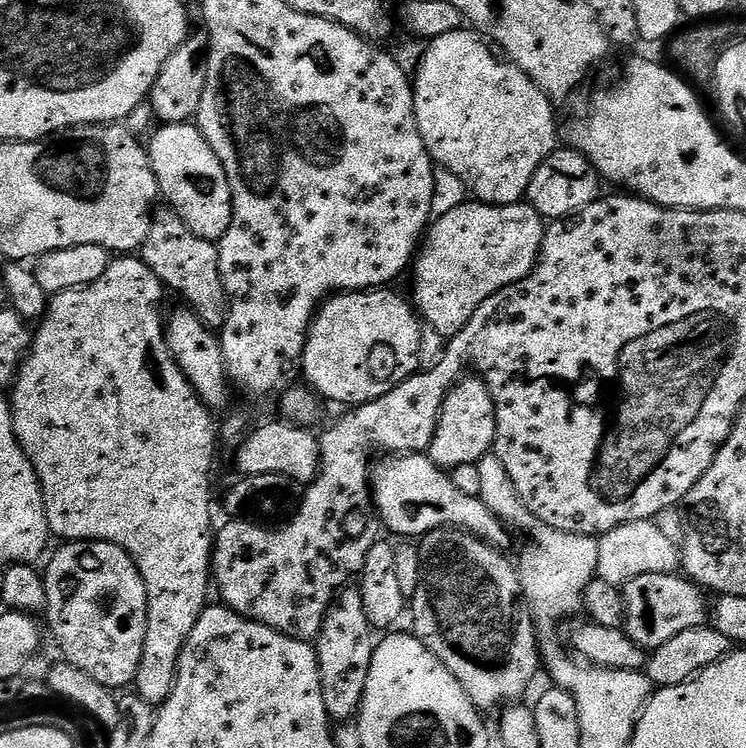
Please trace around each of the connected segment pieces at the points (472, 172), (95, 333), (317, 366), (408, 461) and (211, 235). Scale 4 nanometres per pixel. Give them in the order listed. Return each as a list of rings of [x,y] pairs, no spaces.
[[[461,30],[450,34],[442,34],[442,38],[427,41],[425,48],[428,49],[425,50],[424,57],[421,58],[420,65],[416,68],[416,76],[414,72],[412,97],[414,98],[414,114],[418,122],[418,130],[422,134],[422,142],[426,146],[426,150],[432,156],[433,165],[456,174],[465,184],[467,191],[481,204],[521,203],[527,197],[530,178],[534,178],[534,170],[538,170],[538,166],[542,166],[542,162],[546,157],[555,152],[558,147],[558,141],[556,141],[556,116],[552,113],[553,101],[549,100],[547,94],[521,68],[517,68],[515,64],[501,59],[475,31]]]
[[[117,255],[109,263],[106,274],[102,274],[98,282],[87,284],[85,288],[55,293],[49,299],[44,319],[35,325],[32,347],[28,349],[28,355],[24,357],[24,363],[21,364],[10,388],[14,434],[40,479],[49,533],[55,539],[57,536],[57,541],[60,542],[73,540],[110,542],[126,550],[131,560],[136,563],[138,574],[146,586],[148,625],[146,642],[142,650],[142,662],[138,666],[138,674],[134,681],[134,692],[153,706],[163,704],[172,693],[172,688],[176,685],[178,658],[182,654],[182,646],[186,646],[186,638],[190,638],[190,630],[194,630],[198,618],[210,604],[208,588],[210,592],[214,547],[212,459],[216,456],[216,444],[218,445],[218,428],[215,423],[212,425],[213,413],[207,404],[200,401],[200,395],[192,389],[191,382],[185,378],[183,370],[176,365],[172,351],[168,348],[166,316],[165,313],[160,313],[164,308],[164,296],[166,297],[166,289],[163,282],[158,278],[158,274],[154,274],[154,270],[150,270],[150,266],[146,266],[146,262],[140,259],[139,255]]]
[[[385,286],[362,292],[342,292],[324,301],[308,329],[302,361],[307,387],[317,397],[325,396],[336,404],[348,404],[344,406],[365,404],[374,398],[382,398],[382,394],[390,394],[394,386],[416,375],[422,321],[415,307],[392,290]]]
[[[388,454],[384,460],[375,465],[370,473],[372,486],[372,503],[376,506],[376,514],[380,517],[381,525],[388,528],[400,538],[423,538],[428,532],[439,528],[459,528],[480,540],[485,540],[493,548],[507,549],[510,529],[503,524],[494,513],[482,503],[479,496],[462,494],[454,486],[451,475],[445,469],[439,468],[427,454]]]
[[[192,122],[157,127],[146,147],[163,203],[176,212],[198,238],[213,242],[222,239],[232,225],[232,191],[218,154],[214,154],[199,127]]]

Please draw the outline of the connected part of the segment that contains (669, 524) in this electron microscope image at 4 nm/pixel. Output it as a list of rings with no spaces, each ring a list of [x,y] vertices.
[[[679,507],[664,510],[658,518],[658,523],[639,520],[620,524],[605,536],[599,537],[598,566],[595,575],[601,580],[622,586],[626,581],[638,578],[642,574],[675,573],[682,564],[678,547],[683,545],[684,540],[683,511]]]

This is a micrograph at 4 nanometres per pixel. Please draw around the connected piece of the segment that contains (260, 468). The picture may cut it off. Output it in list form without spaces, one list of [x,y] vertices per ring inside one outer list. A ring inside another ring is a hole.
[[[283,422],[284,424],[264,424],[261,428],[253,427],[249,435],[239,441],[236,452],[236,468],[241,477],[257,476],[258,474],[278,474],[284,476],[293,485],[307,486],[316,479],[320,471],[320,441],[317,433],[307,432],[307,427],[296,422]]]

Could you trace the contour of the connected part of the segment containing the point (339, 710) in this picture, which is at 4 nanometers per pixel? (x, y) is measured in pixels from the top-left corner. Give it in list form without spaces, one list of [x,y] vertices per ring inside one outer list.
[[[359,587],[345,588],[337,596],[336,603],[328,608],[322,630],[314,641],[322,682],[322,702],[326,702],[326,710],[333,721],[346,722],[359,713],[366,690],[366,674],[370,674],[374,647],[372,635],[374,629],[366,618]]]

